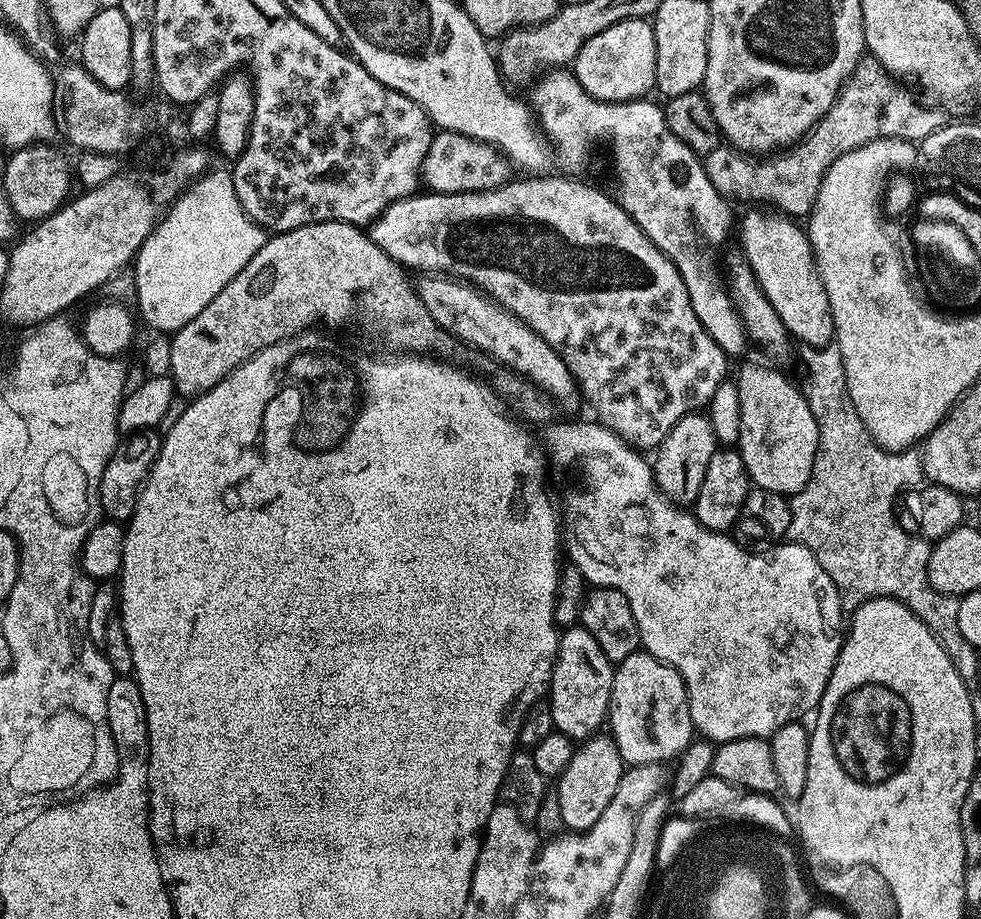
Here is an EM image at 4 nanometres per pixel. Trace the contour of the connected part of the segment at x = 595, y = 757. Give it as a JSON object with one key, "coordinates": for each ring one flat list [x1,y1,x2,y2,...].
{"coordinates":[[593,734,577,747,570,758,570,766,558,777,555,792,558,802,562,802,562,822,564,828,574,832,586,832,598,818,602,818,602,810,610,806,610,798,614,798,614,790,618,790,618,782,625,770,624,759,618,754,618,746,608,734]]}

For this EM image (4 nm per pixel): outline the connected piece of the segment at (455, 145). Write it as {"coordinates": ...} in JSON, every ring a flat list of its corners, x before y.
{"coordinates":[[437,131,430,142,430,150,426,150,426,158,422,169,422,180,429,184,433,193,437,192,491,192,494,188,501,188,503,184,513,179,513,161,505,156,499,148,493,144,487,144,481,140,458,134,457,132]]}

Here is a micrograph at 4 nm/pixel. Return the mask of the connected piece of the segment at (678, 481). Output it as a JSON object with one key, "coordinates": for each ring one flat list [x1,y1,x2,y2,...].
{"coordinates":[[693,414,680,419,655,449,656,460,651,461,652,475,663,496,677,506,695,505,698,490,702,490,702,478,706,478,706,465,717,450,716,435,707,415]]}

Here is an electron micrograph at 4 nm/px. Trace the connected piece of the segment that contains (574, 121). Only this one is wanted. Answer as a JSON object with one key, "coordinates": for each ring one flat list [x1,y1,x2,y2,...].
{"coordinates":[[560,66,545,71,539,79,540,78,541,80,532,88,530,108,534,113,535,119,538,121,539,131,543,133,546,140,546,135,548,135,549,142,556,147,557,158,568,168,580,168,591,158,592,151,594,151,599,144,605,144,605,146,612,151,612,168,616,171,616,192,614,191,616,203,622,206,622,210,626,210,626,214,630,214,630,218,634,218,634,222,638,222,638,226,650,238,650,242,654,242,654,246,658,246,658,250,662,250,662,254,666,254,676,264,678,274,682,274,682,282,686,282,686,294,690,294,690,306,694,306,694,314,698,314,698,322,702,322,706,334,710,334,710,338,714,338,714,342,718,342,718,346,722,346,722,350,730,358,736,358,736,356,742,355,744,347,749,347,750,341,740,322,740,315,734,305,732,305,732,298,728,294,725,281,722,279,722,252,720,256,720,247,723,246,724,239,727,238,728,231,732,228,733,205,729,203,729,201,722,199,718,194,718,190,714,190,714,186,710,186,710,178,706,178,706,170,704,169,701,157,697,156,695,152,692,152,690,146,686,146,686,142,682,142,672,133,670,126,666,126,663,107,661,107,659,103,657,105,651,104,651,99,641,98,639,100,629,100,627,104,611,104,605,100,596,100,590,94,586,94,586,90,582,90,575,71,565,70]]}

